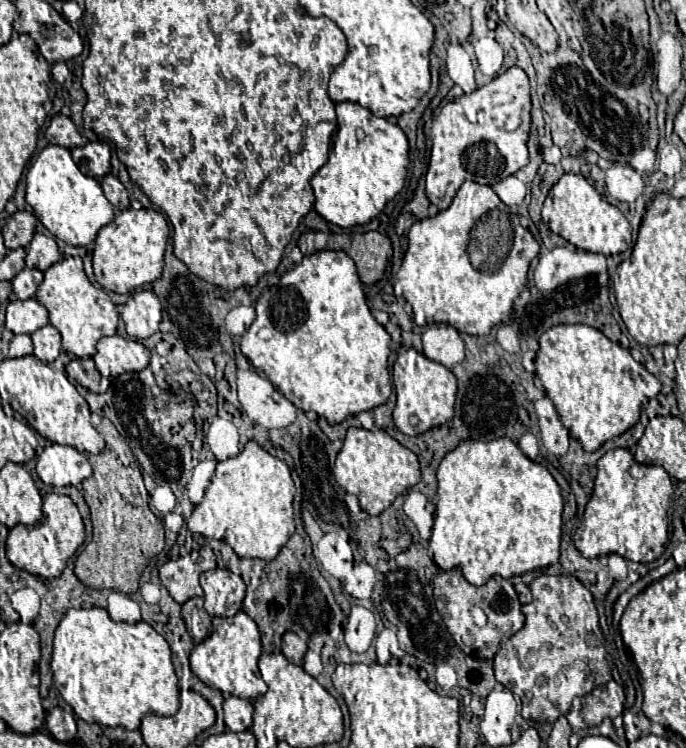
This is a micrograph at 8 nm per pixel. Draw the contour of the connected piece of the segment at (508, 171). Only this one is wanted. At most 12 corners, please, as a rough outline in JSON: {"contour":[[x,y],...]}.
{"contour":[[511,67],[433,123],[427,197],[527,165],[531,85]]}

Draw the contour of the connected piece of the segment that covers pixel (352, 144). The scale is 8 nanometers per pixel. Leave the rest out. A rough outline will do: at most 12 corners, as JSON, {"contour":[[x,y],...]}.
{"contour":[[337,105],[311,187],[339,227],[375,219],[405,185],[405,133]]}

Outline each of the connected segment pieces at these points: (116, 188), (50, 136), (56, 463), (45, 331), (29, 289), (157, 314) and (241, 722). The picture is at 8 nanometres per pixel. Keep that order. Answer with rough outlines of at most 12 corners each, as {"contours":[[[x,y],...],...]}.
{"contours":[[[105,175],[101,187],[109,203],[129,209],[129,193],[123,183]],[[61,113],[49,121],[45,137],[67,149],[85,143],[73,121]],[[47,443],[37,475],[53,487],[79,485],[93,475],[83,453]],[[53,325],[33,337],[37,359],[51,363],[61,353],[61,335]],[[23,269],[11,283],[17,299],[35,295],[43,273]],[[139,291],[121,309],[127,333],[145,339],[157,333],[161,303]],[[227,697],[223,703],[227,729],[247,731],[251,701]]]}

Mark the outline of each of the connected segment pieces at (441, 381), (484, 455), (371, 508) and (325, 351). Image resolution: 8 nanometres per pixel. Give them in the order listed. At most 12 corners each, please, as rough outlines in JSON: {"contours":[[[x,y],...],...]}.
{"contours":[[[413,347],[393,363],[393,421],[419,435],[453,417],[455,375]],[[509,437],[437,469],[429,557],[471,585],[559,561],[563,496]],[[349,427],[333,475],[379,515],[421,481],[385,431]],[[317,251],[255,303],[241,353],[329,425],[391,395],[353,259]]]}

